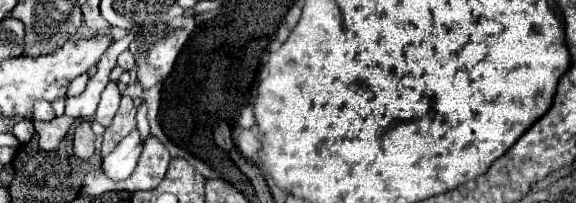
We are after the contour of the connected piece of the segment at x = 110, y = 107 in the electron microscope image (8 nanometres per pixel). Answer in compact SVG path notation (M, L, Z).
M109 82L101 94L101 102L99 102L99 108L95 112L95 120L103 126L109 126L117 108L119 108L119 100L121 100L121 92L119 92L117 84Z

